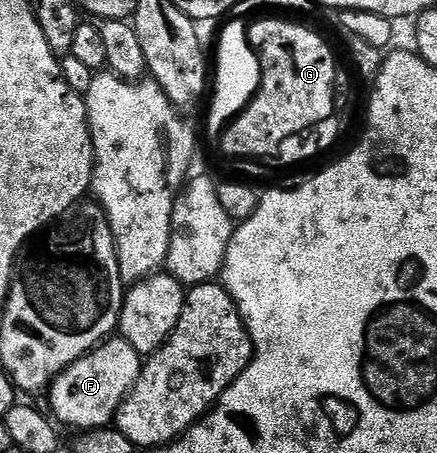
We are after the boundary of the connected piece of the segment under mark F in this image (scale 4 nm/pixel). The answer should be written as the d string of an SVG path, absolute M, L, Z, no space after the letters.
M121 336L111 337L101 346L95 346L51 384L48 397L54 409L53 417L63 427L71 426L77 432L109 427L120 404L136 384L143 365L143 355L138 354L136 348L132 348L132 344L125 342Z

